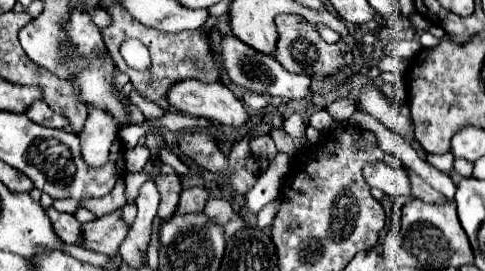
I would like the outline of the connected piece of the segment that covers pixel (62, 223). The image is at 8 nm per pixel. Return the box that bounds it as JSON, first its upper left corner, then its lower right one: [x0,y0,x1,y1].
[45,208,81,244]

